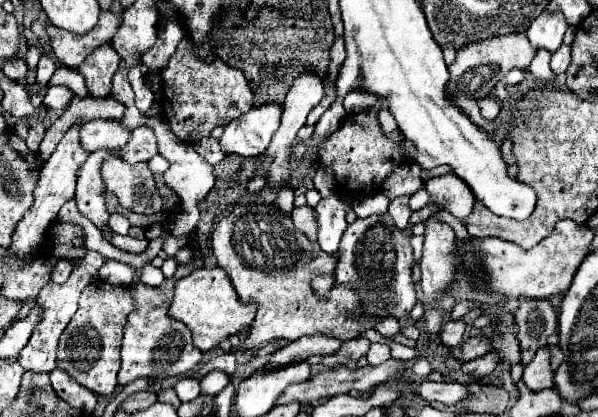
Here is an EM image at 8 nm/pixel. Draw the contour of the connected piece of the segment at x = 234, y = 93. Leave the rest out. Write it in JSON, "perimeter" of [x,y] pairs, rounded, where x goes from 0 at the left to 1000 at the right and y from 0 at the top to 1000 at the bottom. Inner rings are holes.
{"perimeter":[[[306,94],[296,108],[296,122],[283,141],[279,161],[269,170],[269,185],[273,185],[273,281],[283,290],[286,314],[309,343],[329,343],[339,329],[349,329],[363,300],[386,295],[390,285],[403,281],[410,266],[423,257],[423,223],[410,194],[410,180],[383,161],[370,141],[343,151],[329,127],[323,127],[323,108],[316,108],[313,94]]]}

